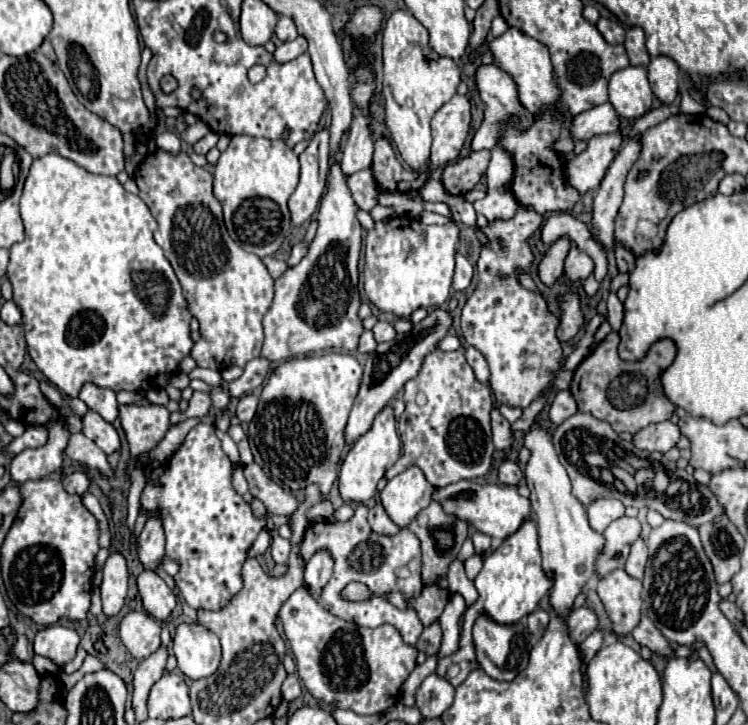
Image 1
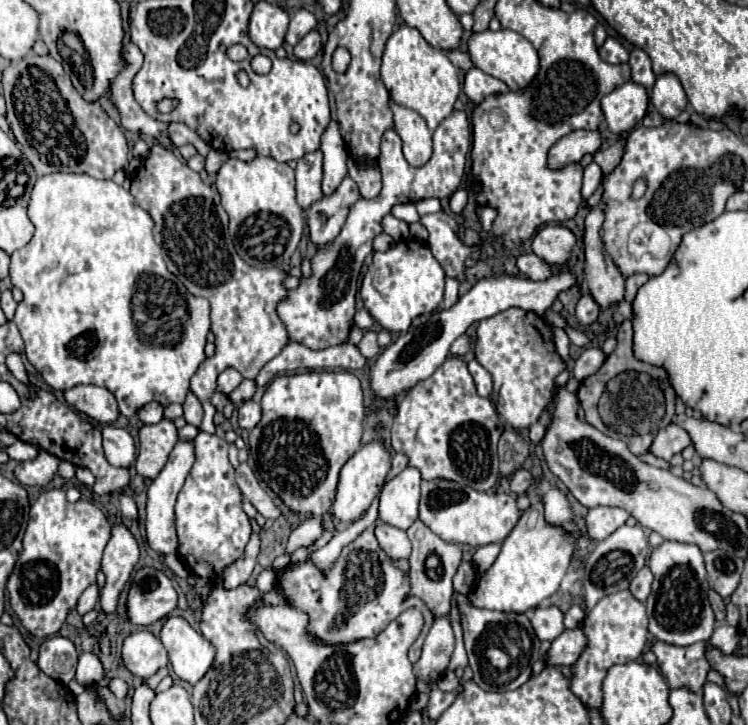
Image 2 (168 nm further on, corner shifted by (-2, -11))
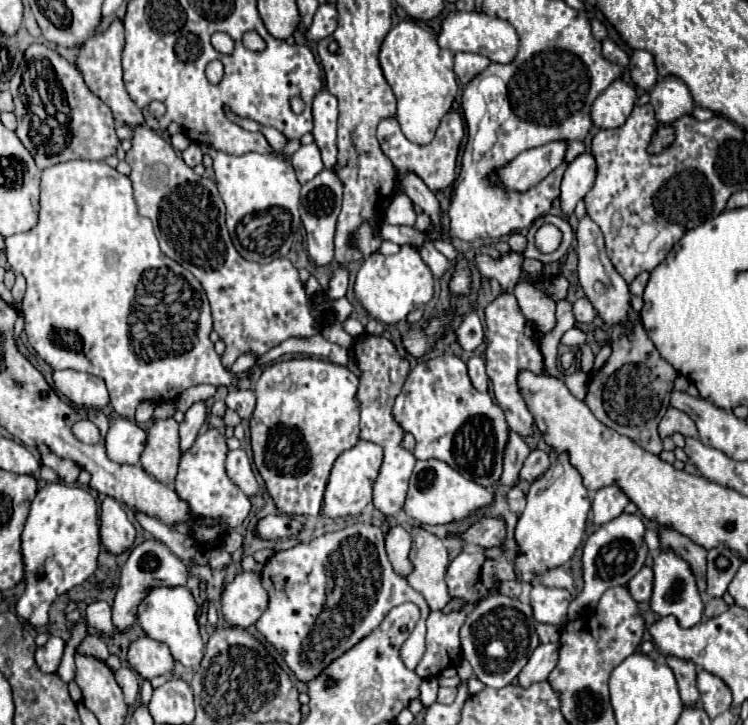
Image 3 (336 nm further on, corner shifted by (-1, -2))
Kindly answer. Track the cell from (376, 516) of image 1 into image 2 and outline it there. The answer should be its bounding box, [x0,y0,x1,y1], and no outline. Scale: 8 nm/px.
[374,521,410,559]

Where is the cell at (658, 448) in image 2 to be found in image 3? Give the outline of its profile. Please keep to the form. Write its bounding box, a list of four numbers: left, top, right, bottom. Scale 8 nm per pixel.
[659,408,697,438]

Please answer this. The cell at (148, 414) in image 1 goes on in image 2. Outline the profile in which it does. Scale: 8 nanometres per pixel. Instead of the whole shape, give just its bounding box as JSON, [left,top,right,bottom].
[136,419,178,479]

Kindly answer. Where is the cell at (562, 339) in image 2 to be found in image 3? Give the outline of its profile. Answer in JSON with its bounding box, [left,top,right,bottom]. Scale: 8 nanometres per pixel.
[515,282,555,332]

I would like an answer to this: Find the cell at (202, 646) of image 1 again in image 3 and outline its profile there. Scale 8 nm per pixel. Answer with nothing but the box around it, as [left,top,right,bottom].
[137,586,203,666]

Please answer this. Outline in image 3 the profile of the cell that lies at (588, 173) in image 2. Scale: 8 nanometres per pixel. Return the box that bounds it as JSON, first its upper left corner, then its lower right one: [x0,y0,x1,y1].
[561,154,597,216]

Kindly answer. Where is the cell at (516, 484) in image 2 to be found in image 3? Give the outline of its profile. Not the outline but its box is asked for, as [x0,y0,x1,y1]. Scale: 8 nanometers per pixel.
[521,450,549,480]

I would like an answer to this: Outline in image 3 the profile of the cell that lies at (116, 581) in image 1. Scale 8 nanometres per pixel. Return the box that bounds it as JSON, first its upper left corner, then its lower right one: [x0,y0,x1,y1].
[99,496,135,554]

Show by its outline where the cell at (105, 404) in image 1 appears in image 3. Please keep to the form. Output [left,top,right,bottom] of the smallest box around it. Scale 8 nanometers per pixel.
[53,370,109,408]

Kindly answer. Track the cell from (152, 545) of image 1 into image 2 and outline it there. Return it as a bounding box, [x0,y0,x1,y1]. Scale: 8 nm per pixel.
[146,441,194,555]

